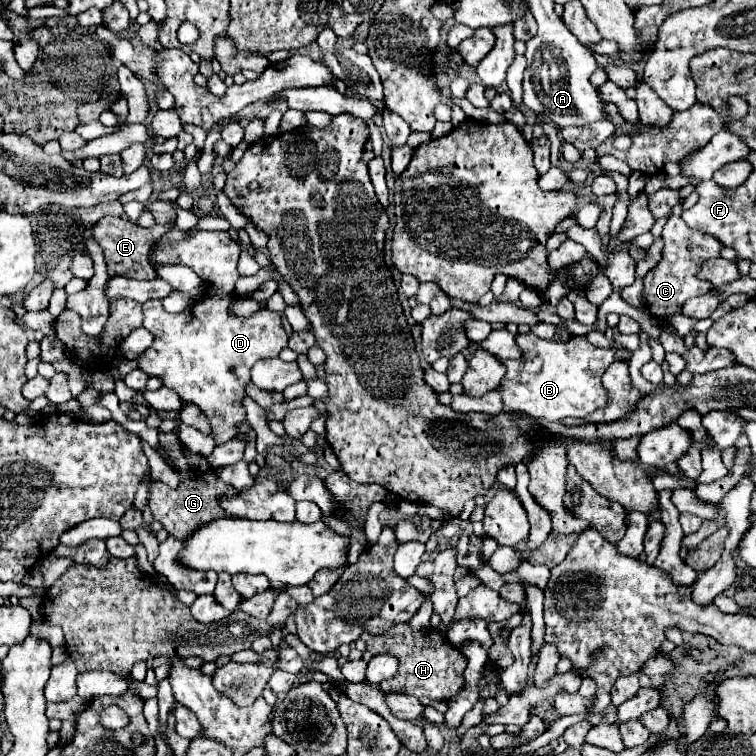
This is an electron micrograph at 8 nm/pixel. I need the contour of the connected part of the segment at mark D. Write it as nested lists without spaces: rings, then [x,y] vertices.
[[[173,228],[167,232],[153,248],[149,262],[151,264],[185,264],[191,266],[197,276],[201,276],[209,284],[209,294],[205,300],[197,302],[197,310],[185,310],[181,314],[169,314],[163,310],[161,300],[149,300],[143,304],[145,320],[143,326],[155,336],[153,346],[137,358],[139,368],[145,370],[149,376],[159,376],[163,378],[165,386],[175,390],[185,402],[193,402],[201,408],[203,414],[207,414],[211,426],[213,426],[213,436],[217,444],[227,442],[229,438],[243,438],[237,432],[237,424],[245,420],[245,408],[241,400],[245,398],[245,386],[249,382],[249,372],[251,366],[261,360],[261,358],[271,358],[279,356],[279,352],[287,346],[287,334],[281,324],[281,316],[277,312],[257,312],[251,318],[237,318],[227,312],[227,306],[235,298],[235,282],[239,280],[237,272],[237,260],[239,260],[239,240],[233,240],[229,232],[203,232],[203,230],[191,230],[183,232]]]

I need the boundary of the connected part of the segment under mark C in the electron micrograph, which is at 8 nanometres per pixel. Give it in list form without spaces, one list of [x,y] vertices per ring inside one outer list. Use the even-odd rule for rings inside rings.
[[[671,214],[665,228],[663,228],[663,252],[661,252],[661,262],[647,272],[645,280],[643,280],[643,306],[647,308],[647,312],[659,320],[663,320],[667,314],[679,314],[681,306],[693,298],[693,296],[701,296],[707,294],[711,290],[709,282],[701,282],[697,278],[697,270],[701,268],[701,262],[705,262],[705,258],[713,258],[719,256],[719,250],[723,248],[717,238],[713,236],[705,236],[701,232],[695,232],[693,228],[685,226],[681,222],[681,218],[677,214]]]

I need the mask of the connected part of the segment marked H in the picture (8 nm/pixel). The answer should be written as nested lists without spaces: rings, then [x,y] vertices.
[[[397,624],[393,630],[387,630],[385,634],[373,636],[363,634],[361,636],[365,644],[377,644],[377,654],[391,654],[399,660],[399,670],[391,680],[385,680],[379,684],[383,692],[401,692],[420,699],[429,697],[433,700],[453,700],[459,690],[465,686],[463,670],[465,670],[465,656],[451,646],[451,642],[433,626],[427,626],[423,630],[413,630],[409,624]]]

